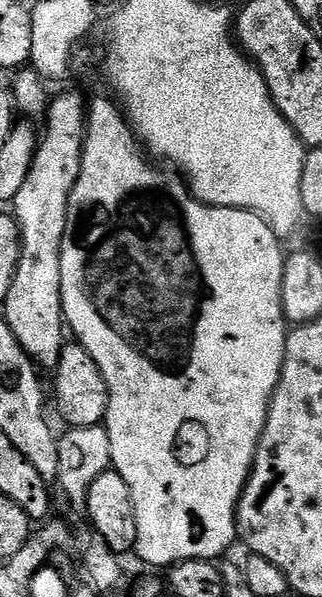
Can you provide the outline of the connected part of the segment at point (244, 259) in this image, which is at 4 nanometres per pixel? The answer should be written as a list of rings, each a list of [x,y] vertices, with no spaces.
[[[111,99],[89,100],[80,175],[76,177],[76,185],[68,197],[66,228],[60,253],[64,323],[69,330],[70,327],[74,330],[73,338],[88,352],[92,361],[96,361],[96,369],[100,369],[106,388],[110,390],[104,426],[108,433],[108,445],[112,445],[110,462],[113,470],[124,477],[132,493],[132,505],[136,513],[134,551],[151,568],[169,569],[172,564],[189,559],[218,561],[233,545],[234,539],[236,543],[239,538],[238,502],[250,479],[250,470],[254,468],[258,442],[264,433],[270,402],[284,365],[288,334],[288,320],[282,314],[282,274],[286,268],[284,250],[278,244],[281,243],[279,235],[272,233],[272,229],[259,215],[235,207],[211,207],[201,203],[194,198],[185,178],[177,170],[151,161],[134,134],[123,108]]]

